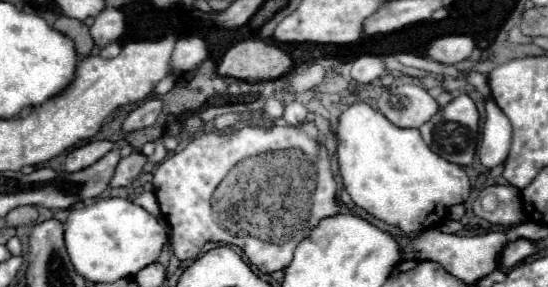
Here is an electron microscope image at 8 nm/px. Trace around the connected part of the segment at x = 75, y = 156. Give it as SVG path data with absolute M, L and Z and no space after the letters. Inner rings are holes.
M91 141L91 143L83 145L83 147L77 147L77 149L73 149L67 155L67 159L65 159L65 171L69 171L69 173L81 171L81 169L97 163L111 149L113 149L111 141Z

